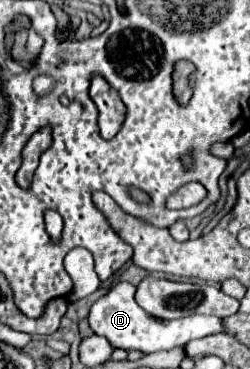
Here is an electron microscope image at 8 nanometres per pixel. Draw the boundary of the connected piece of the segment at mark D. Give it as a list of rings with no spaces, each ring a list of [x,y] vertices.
[[[118,283],[114,289],[110,289],[104,297],[100,297],[88,313],[88,323],[92,331],[100,337],[106,337],[112,347],[118,349],[136,349],[142,353],[154,353],[162,349],[174,349],[184,347],[192,339],[200,339],[212,333],[222,333],[222,319],[212,315],[190,315],[180,317],[174,321],[162,321],[152,315],[148,315],[134,299],[134,285],[130,283]]]

